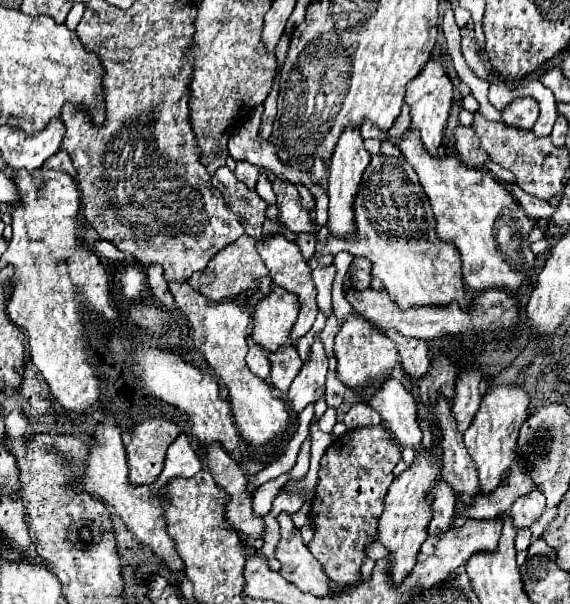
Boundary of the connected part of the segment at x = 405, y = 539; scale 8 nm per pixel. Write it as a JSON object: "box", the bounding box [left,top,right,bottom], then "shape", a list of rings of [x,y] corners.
{"box":[378,448,442,586],"shape":[[[422,448],[416,450],[416,460],[406,472],[394,478],[384,498],[384,512],[378,518],[378,540],[390,550],[388,576],[392,578],[392,586],[400,586],[400,582],[404,582],[404,578],[412,572],[420,546],[428,538],[428,524],[432,520],[432,514],[430,514],[430,500],[426,498],[426,488],[442,478],[440,466],[442,462],[428,460]]]}

